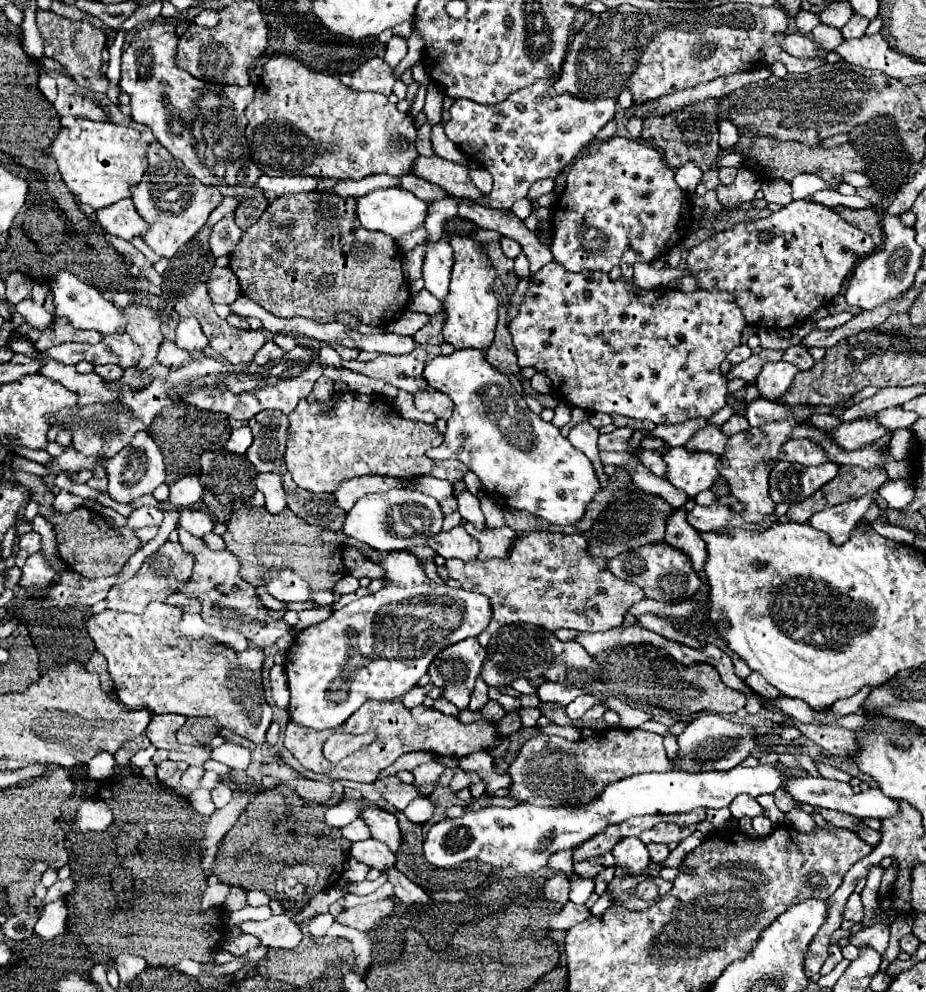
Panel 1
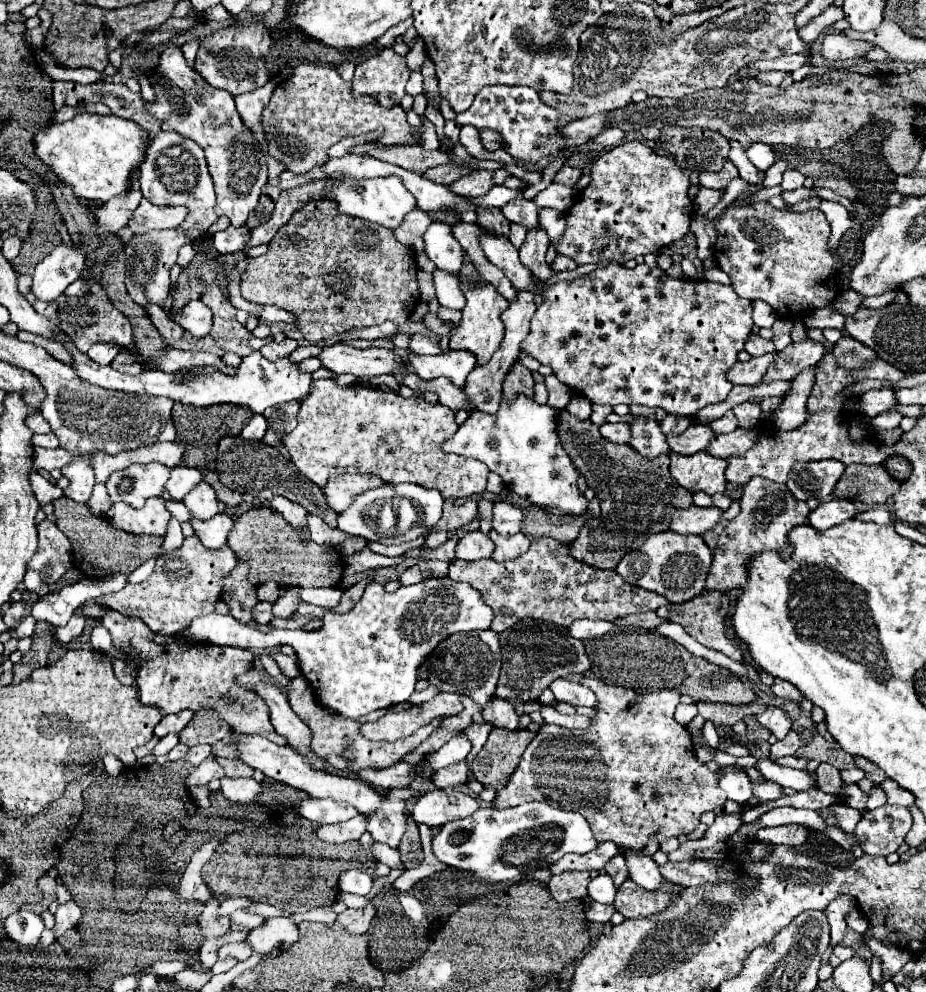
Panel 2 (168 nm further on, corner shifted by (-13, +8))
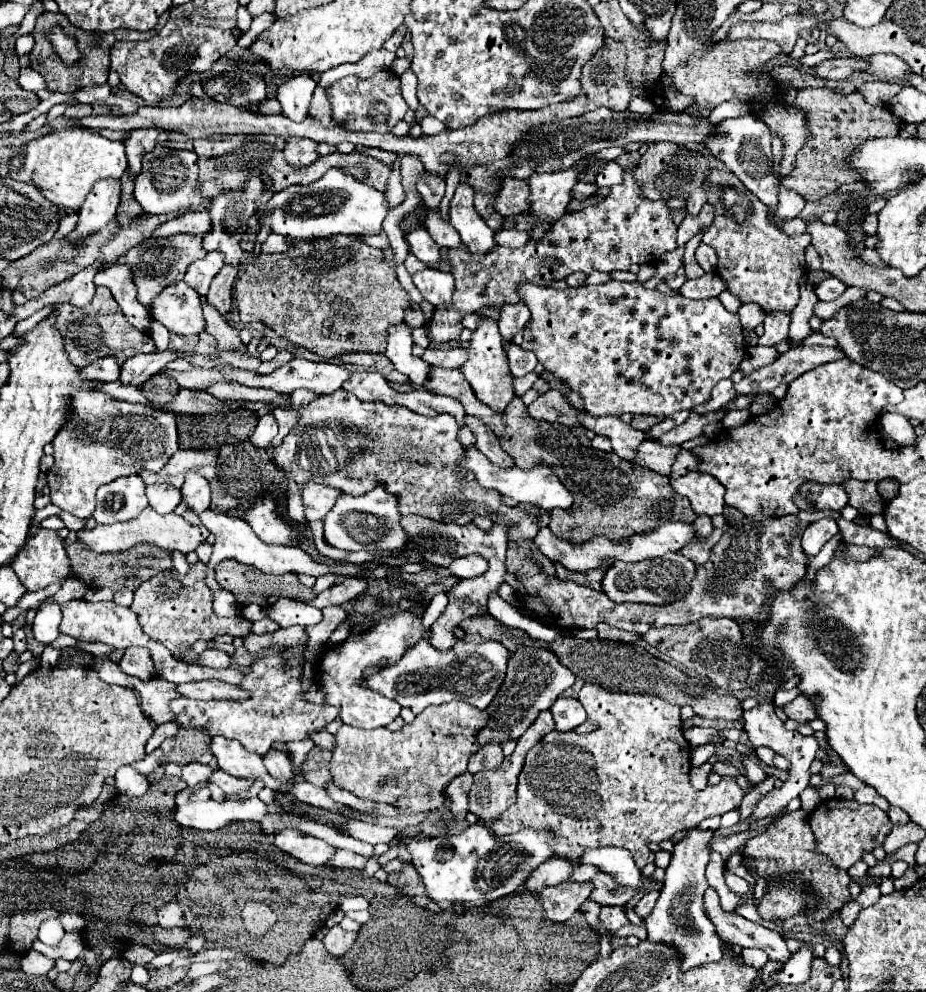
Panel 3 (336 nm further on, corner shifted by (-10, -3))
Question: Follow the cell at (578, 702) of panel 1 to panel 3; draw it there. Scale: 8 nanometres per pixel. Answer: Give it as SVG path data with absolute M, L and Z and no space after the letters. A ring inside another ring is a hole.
M559 697L555 705L551 707L553 719L555 719L555 729L557 731L573 731L577 725L587 721L583 705L573 699L573 697Z

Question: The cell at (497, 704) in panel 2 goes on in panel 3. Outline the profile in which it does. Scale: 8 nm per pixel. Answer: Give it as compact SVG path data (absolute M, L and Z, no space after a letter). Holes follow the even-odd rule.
M497 743L481 745L481 749L475 755L471 755L471 763L469 763L467 771L477 773L477 771L485 771L485 769L497 769L497 767L501 767L503 759L505 759L503 751Z

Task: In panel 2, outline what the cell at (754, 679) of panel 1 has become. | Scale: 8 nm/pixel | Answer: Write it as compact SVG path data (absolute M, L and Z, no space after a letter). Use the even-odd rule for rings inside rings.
M774 678L774 684L772 684L772 692L778 696L778 698L788 698L792 702L800 702L804 696L802 692L798 692L798 688L794 688L790 682L782 680L782 678Z

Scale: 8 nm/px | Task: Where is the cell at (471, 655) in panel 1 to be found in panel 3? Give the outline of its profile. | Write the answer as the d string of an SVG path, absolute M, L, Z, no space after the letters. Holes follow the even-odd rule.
M423 637L415 647L407 649L401 661L383 667L361 683L365 689L397 701L401 707L409 707L413 715L419 715L427 705L441 705L449 701L465 701L479 709L487 709L505 679L509 657L511 653L501 643L457 641L451 651L443 653L433 649L427 637Z

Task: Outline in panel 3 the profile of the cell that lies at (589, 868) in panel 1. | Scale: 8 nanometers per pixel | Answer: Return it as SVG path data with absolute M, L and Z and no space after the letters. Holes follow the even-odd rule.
M549 859L549 861L541 863L539 867L535 867L523 885L527 891L537 893L543 887L559 885L559 883L567 881L573 871L575 871L575 867L571 867L571 863L567 863L565 859Z

